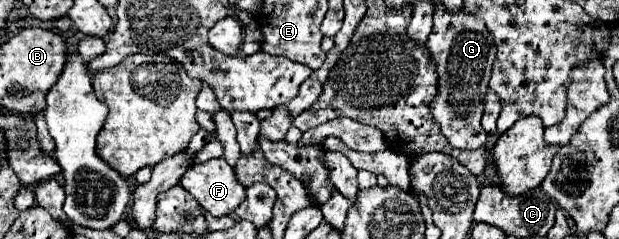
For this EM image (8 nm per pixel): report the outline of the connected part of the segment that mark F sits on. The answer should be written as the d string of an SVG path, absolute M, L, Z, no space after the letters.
M225 158L209 160L209 164L193 164L185 172L181 186L213 216L231 214L245 200L245 188Z

